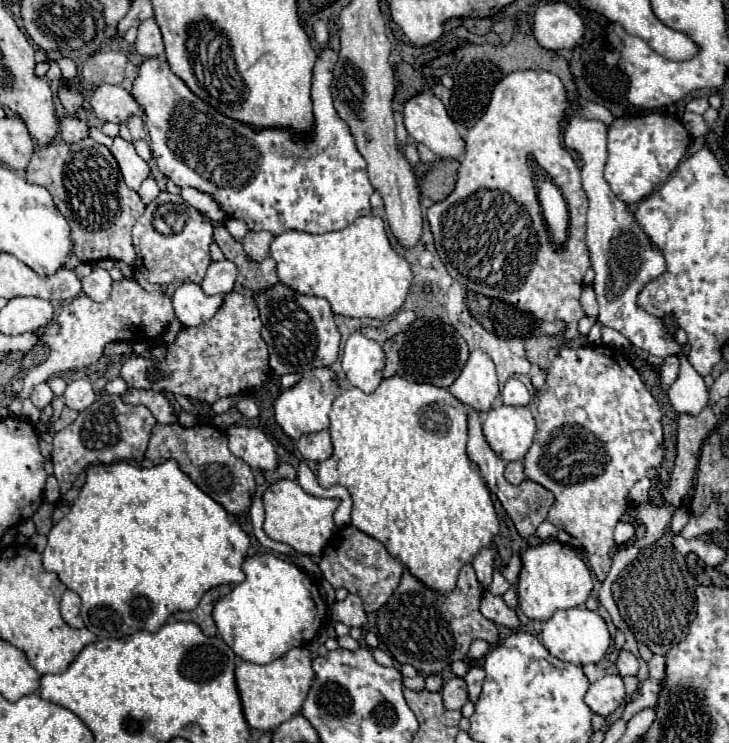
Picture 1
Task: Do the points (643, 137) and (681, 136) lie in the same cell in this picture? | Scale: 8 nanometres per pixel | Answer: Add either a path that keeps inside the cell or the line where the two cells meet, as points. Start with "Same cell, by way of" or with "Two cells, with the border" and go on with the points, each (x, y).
Same cell, by way of (648, 128)

